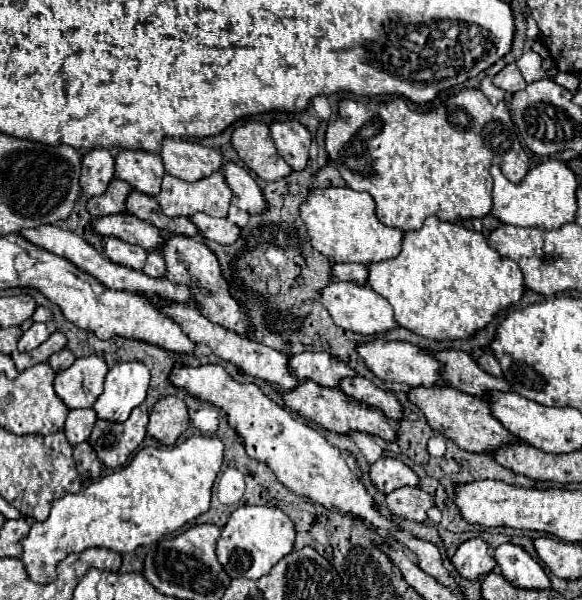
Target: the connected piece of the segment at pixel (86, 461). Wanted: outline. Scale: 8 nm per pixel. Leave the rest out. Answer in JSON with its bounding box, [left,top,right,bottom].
[75,442,101,480]

